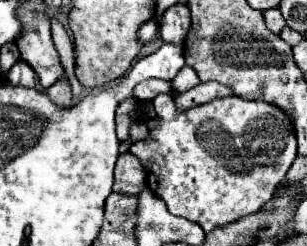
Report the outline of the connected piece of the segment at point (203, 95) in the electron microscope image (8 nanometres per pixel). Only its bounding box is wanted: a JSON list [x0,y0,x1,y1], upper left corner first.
[175,81,233,111]

